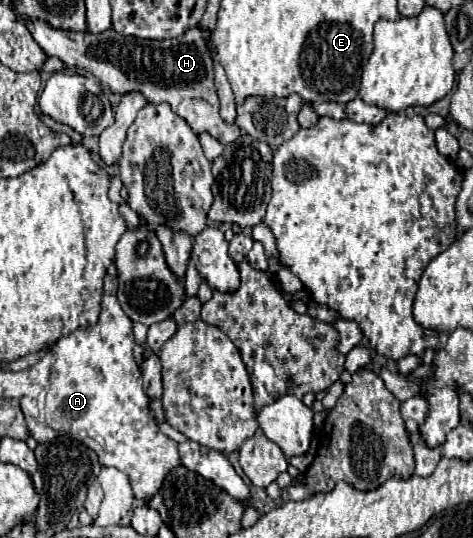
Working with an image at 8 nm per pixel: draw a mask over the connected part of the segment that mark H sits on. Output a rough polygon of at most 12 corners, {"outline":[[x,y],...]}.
{"outline":[[20,16],[48,56],[112,92],[168,102],[232,144],[210,32],[170,40],[56,30]]}

